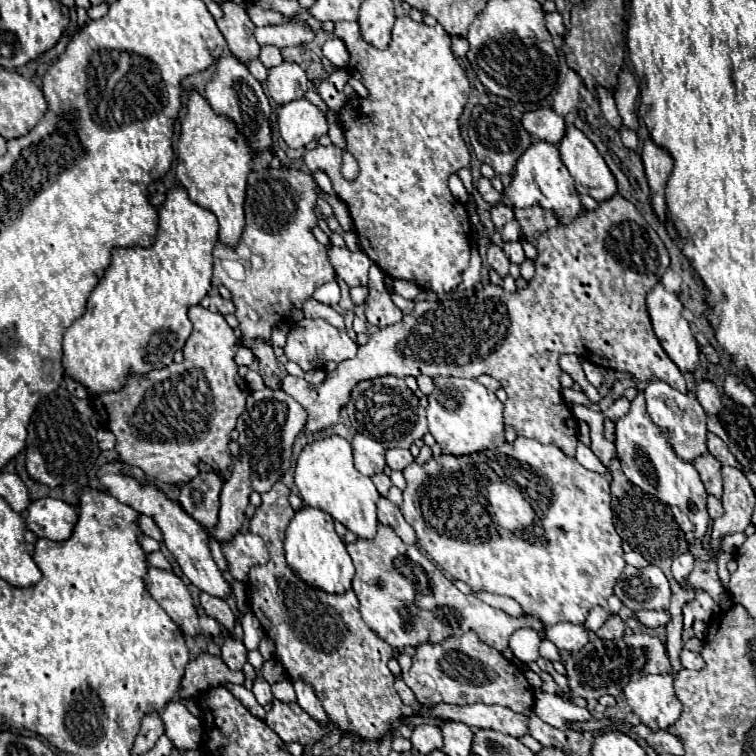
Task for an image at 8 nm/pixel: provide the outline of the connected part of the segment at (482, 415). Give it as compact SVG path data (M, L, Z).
M434 377L434 391L428 395L428 427L444 453L466 455L502 445L504 417L498 397L482 387L476 379Z

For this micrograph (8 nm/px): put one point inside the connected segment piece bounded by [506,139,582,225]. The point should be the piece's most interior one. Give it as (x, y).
(540, 178)

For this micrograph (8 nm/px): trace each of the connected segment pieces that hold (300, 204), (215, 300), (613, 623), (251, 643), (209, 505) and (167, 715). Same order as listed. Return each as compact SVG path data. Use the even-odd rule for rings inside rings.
M264 169L264 171L252 171L248 177L248 191L246 191L246 229L242 233L242 239L246 237L246 243L240 239L238 245L230 247L224 245L222 241L216 243L214 247L214 285L224 285L230 289L232 293L232 301L236 305L236 317L240 321L240 329L244 333L242 345L250 345L252 339L262 337L266 341L270 341L270 331L274 327L274 323L278 321L286 321L288 313L290 313L290 305L294 307L302 307L304 299L310 297L314 293L316 287L330 283L332 279L336 279L336 275L332 277L332 267L326 255L326 247L320 245L316 241L316 237L312 235L312 227L316 225L319 217L326 220L333 217L333 209L331 205L316 191L316 183L312 179L312 175L306 175L302 171L296 169ZM252 255L260 255L264 259L264 265L260 269L254 269L250 265L250 257ZM220 259L236 259L246 267L246 279L244 281L232 281L226 271L220 267Z
M206 296L200 302L202 307L212 312L218 312L222 315L234 314L235 307L231 300L223 299L219 296Z
M610 615L608 621L596 631L596 635L600 639L618 639L626 633L626 627L624 627L624 621L618 617L618 615Z
M252 613L244 615L242 627L244 627L244 639L242 639L242 643L244 643L246 651L250 653L250 651L254 651L258 647L260 639L264 637L264 631L262 631L262 627L258 625L258 621L256 621L256 617Z
M200 473L190 483L180 487L178 503L200 525L214 527L218 523L222 485L224 477L220 473Z
M174 697L166 705L166 709L162 711L162 721L166 727L166 735L172 739L172 743L178 749L190 751L202 745L202 737L204 737L202 723L188 711L186 701L182 697Z

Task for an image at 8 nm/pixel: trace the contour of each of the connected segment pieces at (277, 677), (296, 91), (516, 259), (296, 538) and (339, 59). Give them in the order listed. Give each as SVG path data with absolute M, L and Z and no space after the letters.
M278 659L266 661L266 663L262 665L260 673L262 673L262 677L264 677L270 685L274 685L274 683L278 683L278 681L282 681L282 679L286 677L286 675L284 675L284 667L282 667L282 663L280 663Z
M284 61L282 65L268 69L268 91L278 105L302 99L306 89L308 89L308 77L304 69L294 61Z
M508 241L508 243L504 243L504 253L508 255L508 259L512 261L512 263L522 263L524 259L526 259L526 255L524 255L524 249L522 249L522 243L520 241Z
M302 507L300 511L296 511L286 529L284 549L288 565L308 585L314 585L328 593L344 593L350 589L350 581L354 577L354 565L346 551L344 541L338 537L334 529L334 519L326 511L316 507Z
M328 39L326 43L324 43L324 47L322 47L322 53L324 53L324 57L330 61L330 63L334 63L336 67L346 67L348 65L348 49L346 49L346 45L344 45L344 41L340 41L340 39Z

